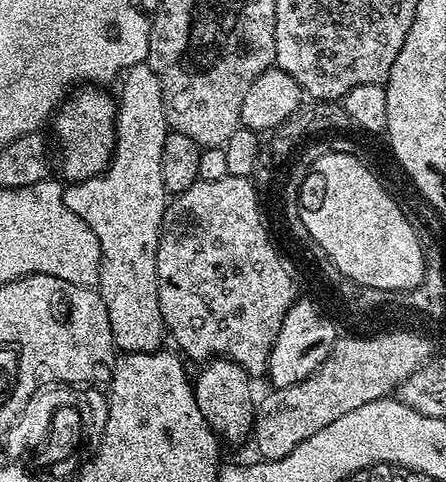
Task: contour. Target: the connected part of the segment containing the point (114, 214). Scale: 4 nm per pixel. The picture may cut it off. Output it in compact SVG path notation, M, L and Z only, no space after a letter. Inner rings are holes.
M148 63L136 64L124 69L120 77L121 96L117 100L117 145L113 151L113 161L104 172L95 178L69 182L64 185L67 210L79 214L95 234L101 244L101 279L99 291L107 306L107 318L111 322L113 343L122 353L155 352L162 347L161 339L166 339L163 314L159 310L159 286L157 285L157 251L161 237L161 223L167 203L167 193L163 186L163 142L171 131L165 113L163 90L159 78L149 68Z

